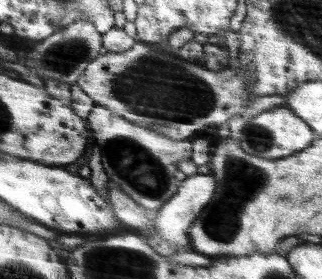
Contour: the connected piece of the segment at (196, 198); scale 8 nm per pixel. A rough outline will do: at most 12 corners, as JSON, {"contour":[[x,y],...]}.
{"contour":[[213,174],[187,176],[154,211],[157,232],[190,249],[193,220],[215,195]]}

